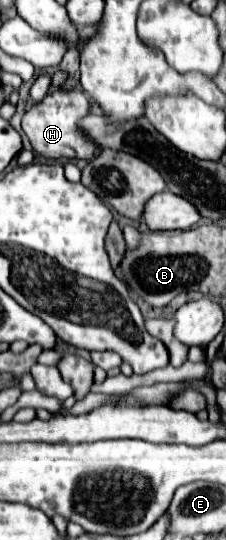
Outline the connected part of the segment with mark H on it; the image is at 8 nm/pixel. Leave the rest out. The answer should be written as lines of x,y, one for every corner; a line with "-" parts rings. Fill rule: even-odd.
64,86
64,88
66,88
66,92
56,90
56,92
48,94
42,102
34,104
22,118
22,130
28,136
34,152
42,154
44,158
66,156
66,158
86,158
86,160
90,160
98,152
98,148
96,148
96,144
92,144
92,140
82,136
76,128
78,120
88,114
90,104
88,104
82,90
70,88
70,86

